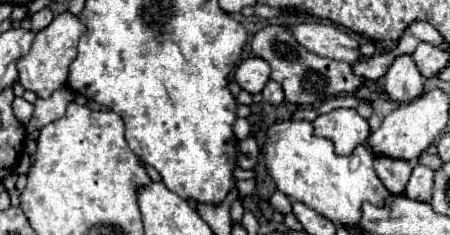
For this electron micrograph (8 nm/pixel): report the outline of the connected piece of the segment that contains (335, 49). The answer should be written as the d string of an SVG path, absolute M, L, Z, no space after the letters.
M301 22L287 26L287 30L291 30L293 38L313 54L343 60L347 64L355 64L361 58L357 38L339 26L321 22Z

